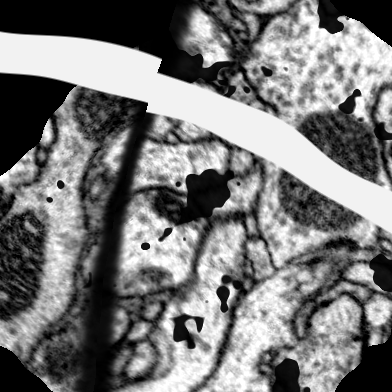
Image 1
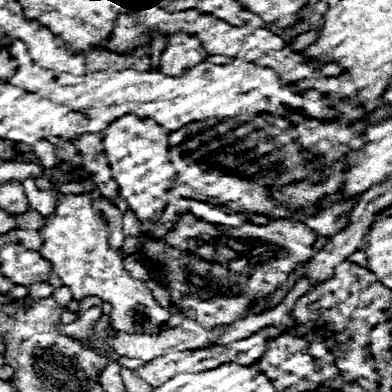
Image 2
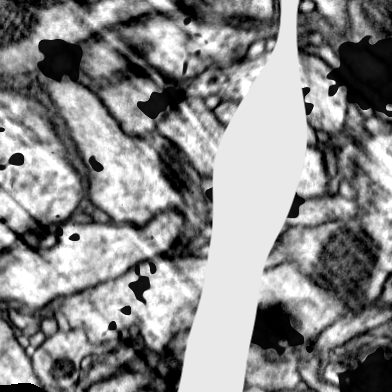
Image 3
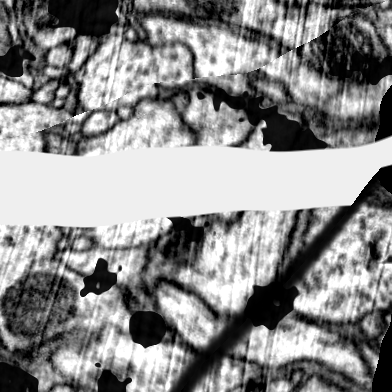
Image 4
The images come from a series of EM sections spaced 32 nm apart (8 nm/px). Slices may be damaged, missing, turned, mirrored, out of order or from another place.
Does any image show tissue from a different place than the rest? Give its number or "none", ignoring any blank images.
2

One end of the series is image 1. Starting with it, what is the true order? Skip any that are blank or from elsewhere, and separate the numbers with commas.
1, 4, 3

